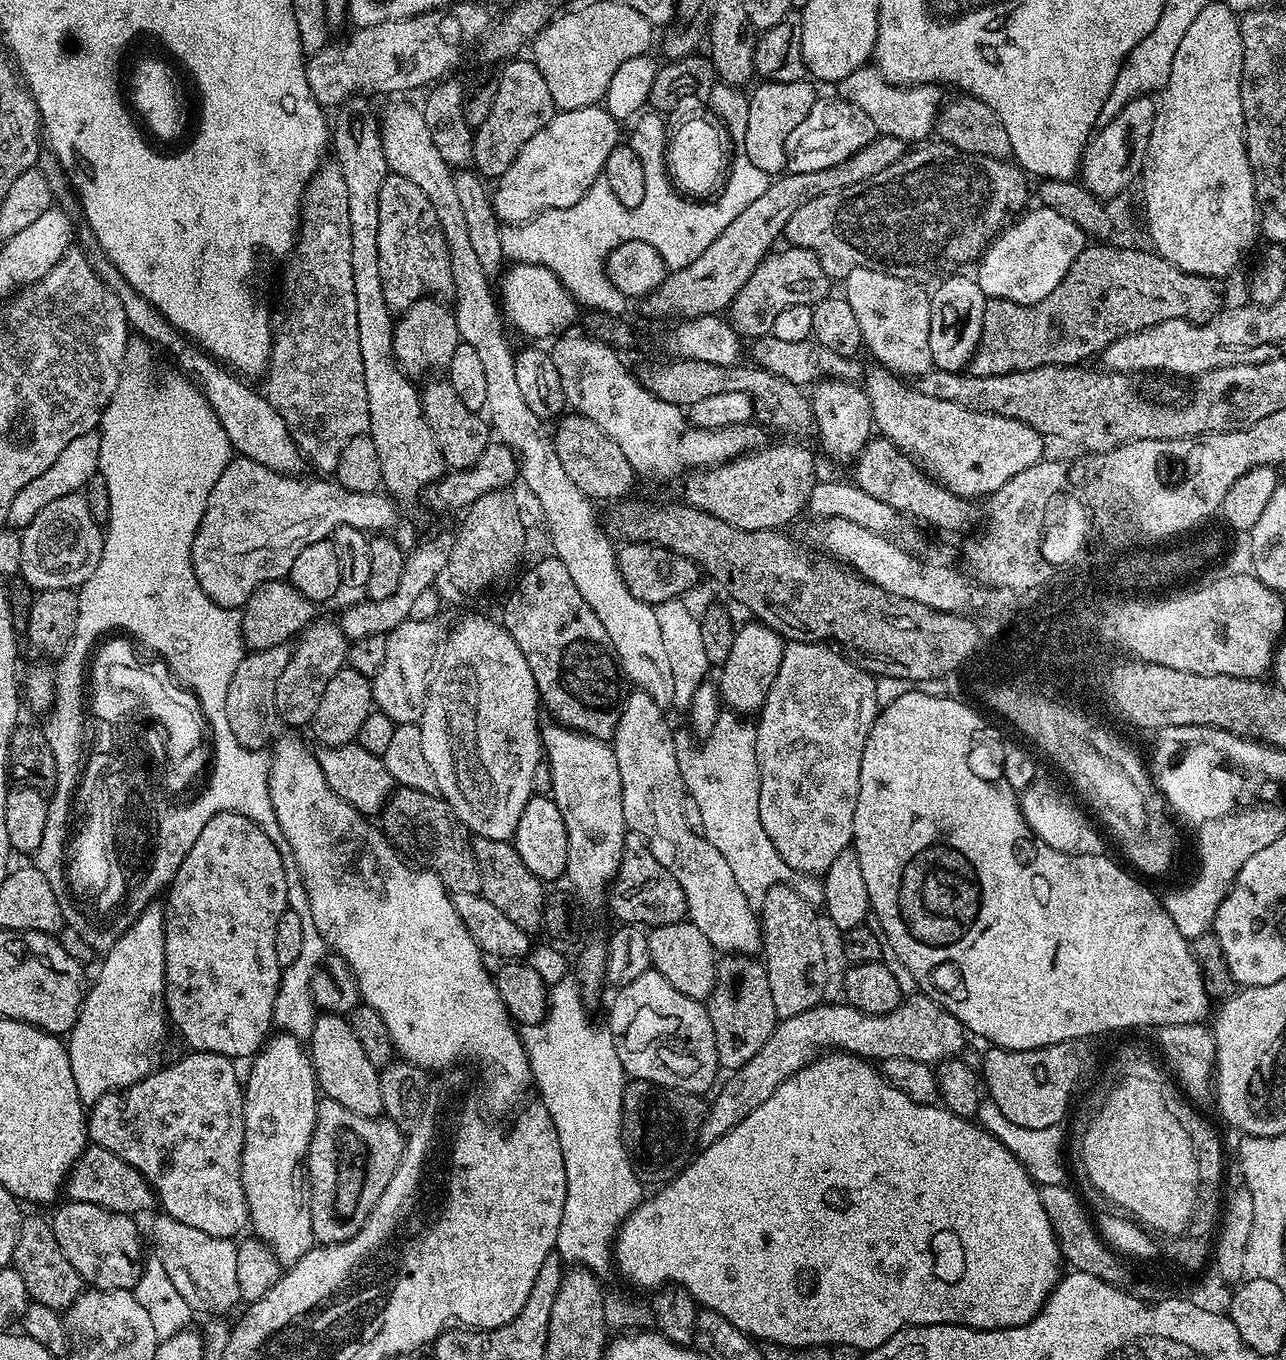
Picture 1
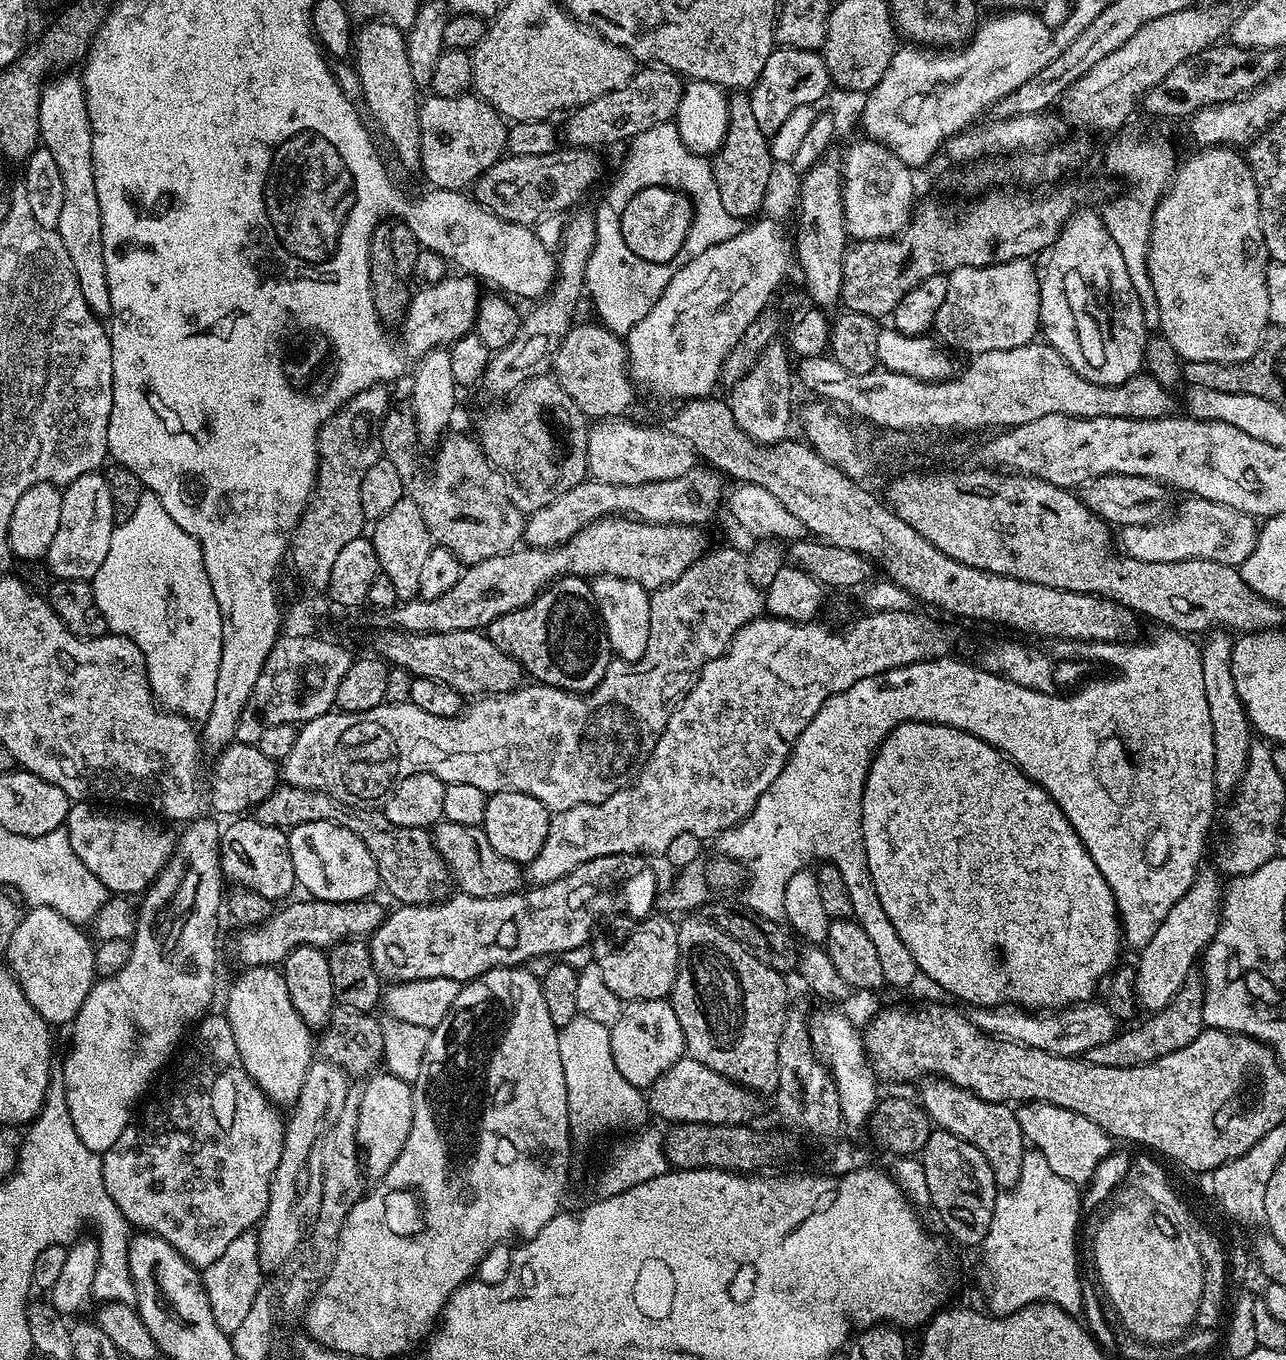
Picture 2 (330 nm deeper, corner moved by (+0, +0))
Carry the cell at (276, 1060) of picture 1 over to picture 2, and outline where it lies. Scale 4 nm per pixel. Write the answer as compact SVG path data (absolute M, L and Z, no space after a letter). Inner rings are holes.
M245 967L243 971L228 992L226 1009L242 1066L246 1066L246 1074L250 1074L273 1105L295 1105L308 1068L314 1062L313 1033L308 1024L302 1022L298 1010L294 1010L290 990L286 990L286 978L279 967Z

